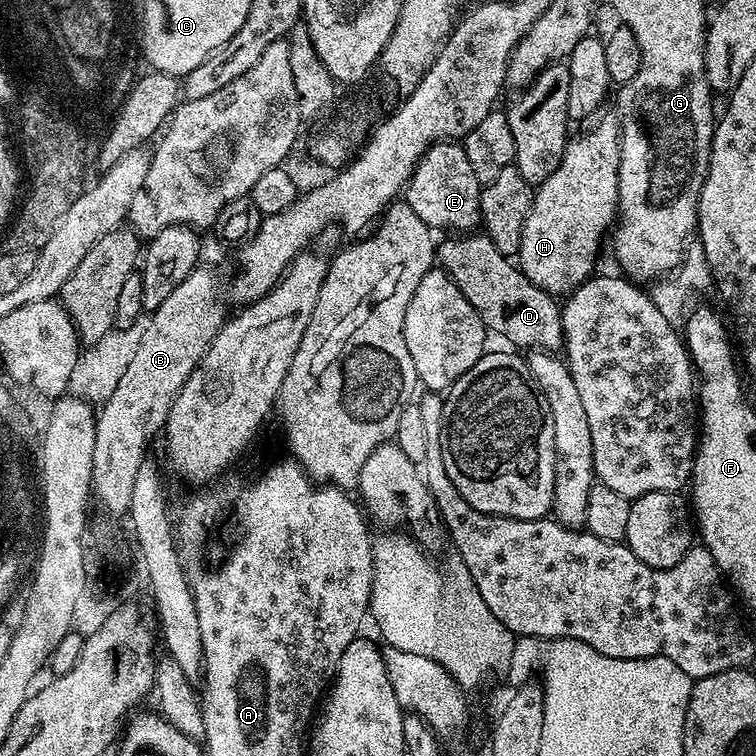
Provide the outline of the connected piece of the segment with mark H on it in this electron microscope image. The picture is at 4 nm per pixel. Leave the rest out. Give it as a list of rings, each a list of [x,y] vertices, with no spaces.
[[[615,119],[599,120],[595,121],[597,124],[589,132],[584,132],[581,136],[573,135],[569,139],[562,162],[558,162],[558,170],[554,170],[554,174],[550,174],[550,178],[546,178],[546,182],[535,189],[532,205],[522,226],[518,267],[527,280],[549,294],[575,290],[593,275],[592,267],[596,264],[600,243],[603,242],[604,235],[606,240],[618,216],[620,125]]]

